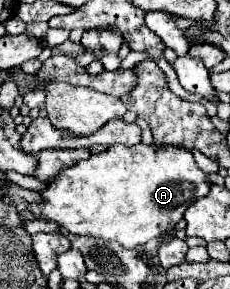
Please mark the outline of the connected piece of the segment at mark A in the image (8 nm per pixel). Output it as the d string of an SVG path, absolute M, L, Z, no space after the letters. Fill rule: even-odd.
M113 145L87 161L63 169L41 193L45 203L33 203L31 211L41 219L57 221L75 235L91 235L117 241L127 249L143 245L171 231L191 203L209 193L209 175L203 173L189 149Z

